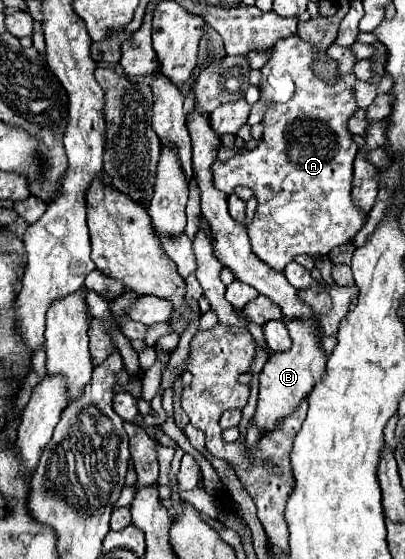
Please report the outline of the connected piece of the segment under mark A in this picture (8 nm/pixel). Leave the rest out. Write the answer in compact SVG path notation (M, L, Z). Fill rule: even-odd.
M298 35L284 37L270 49L268 63L260 69L260 101L266 105L262 119L262 139L256 149L242 151L228 161L216 161L212 167L214 183L226 191L226 187L250 187L258 199L256 215L248 227L248 237L252 241L252 251L270 267L282 271L294 255L328 255L334 247L352 241L352 237L364 227L368 213L360 209L352 197L352 163L358 153L354 135L348 129L348 119L358 111L354 85L358 77L354 75L354 65L358 63L352 47L342 47L332 43L326 55L342 65L340 89L324 83L312 71L314 49L302 41Z

